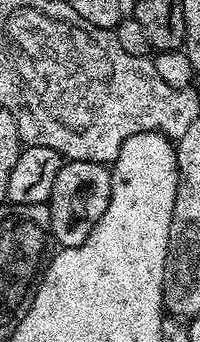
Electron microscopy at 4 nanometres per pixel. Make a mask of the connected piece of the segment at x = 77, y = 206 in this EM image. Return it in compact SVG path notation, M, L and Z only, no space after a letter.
M65 160L62 163L59 174L55 174L55 186L51 186L48 202L53 239L61 248L74 248L87 242L111 202L112 177L112 171L99 162Z

